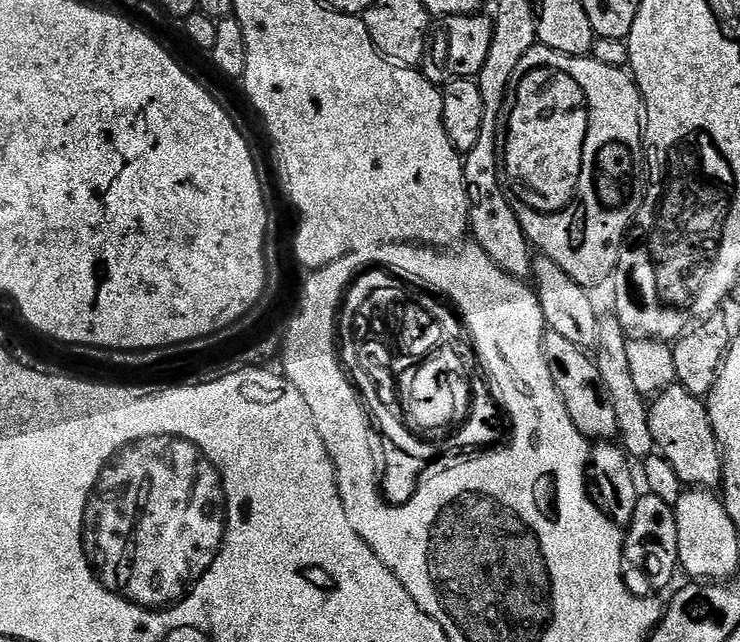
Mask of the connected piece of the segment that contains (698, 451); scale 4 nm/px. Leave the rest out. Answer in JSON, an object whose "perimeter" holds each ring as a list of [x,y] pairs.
{"perimeter":[[[673,384],[651,401],[648,409],[650,434],[654,434],[656,452],[674,466],[674,474],[684,485],[716,490],[724,479],[724,457],[718,438],[710,426],[708,405],[680,384]]]}

